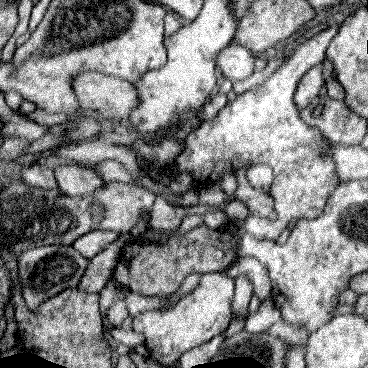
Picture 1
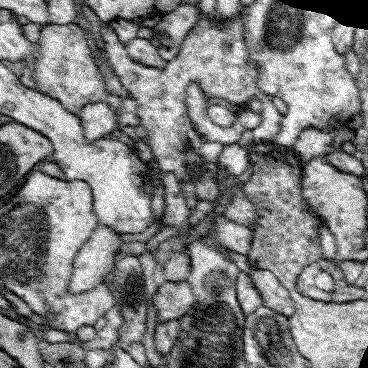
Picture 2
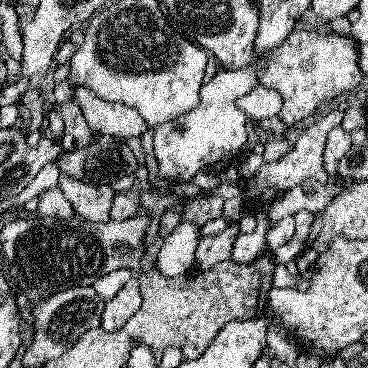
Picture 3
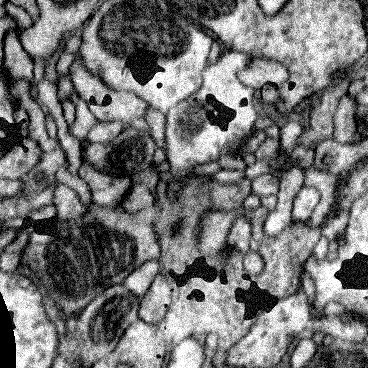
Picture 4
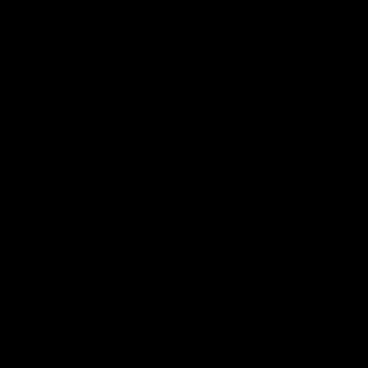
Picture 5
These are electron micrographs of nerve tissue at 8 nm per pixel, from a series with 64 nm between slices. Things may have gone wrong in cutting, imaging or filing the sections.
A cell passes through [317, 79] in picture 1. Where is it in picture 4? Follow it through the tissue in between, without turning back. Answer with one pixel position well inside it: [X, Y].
[345, 126]

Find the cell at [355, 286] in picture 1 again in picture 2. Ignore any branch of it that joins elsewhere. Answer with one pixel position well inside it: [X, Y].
[343, 35]

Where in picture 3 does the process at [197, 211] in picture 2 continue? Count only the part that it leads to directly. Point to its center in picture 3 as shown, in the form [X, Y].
[211, 250]

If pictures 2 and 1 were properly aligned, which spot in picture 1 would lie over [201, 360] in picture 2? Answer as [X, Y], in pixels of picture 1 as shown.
[16, 211]

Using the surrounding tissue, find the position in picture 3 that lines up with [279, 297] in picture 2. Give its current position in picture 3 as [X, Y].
[119, 315]

